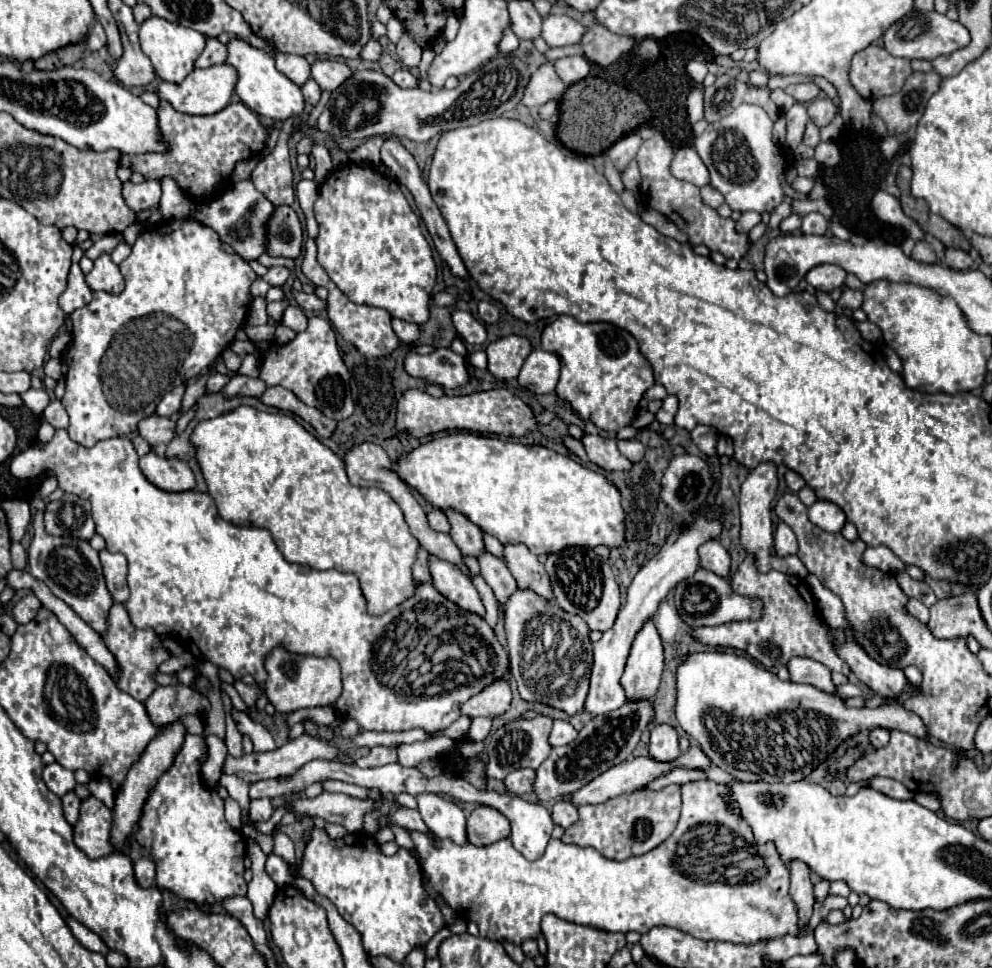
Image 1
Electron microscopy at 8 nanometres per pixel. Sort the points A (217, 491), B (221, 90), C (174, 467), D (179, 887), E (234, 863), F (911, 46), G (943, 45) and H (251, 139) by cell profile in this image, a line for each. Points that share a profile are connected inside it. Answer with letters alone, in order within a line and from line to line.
A
B
C
D E
F G
H

